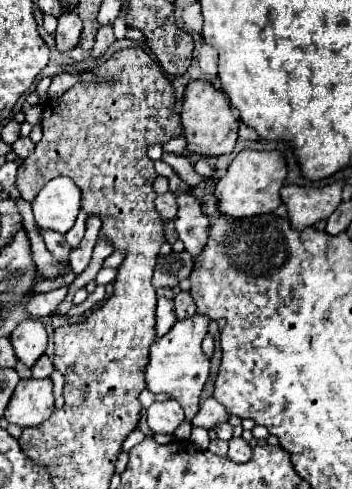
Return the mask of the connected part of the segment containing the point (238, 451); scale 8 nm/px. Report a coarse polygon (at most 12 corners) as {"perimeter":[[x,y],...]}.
{"perimeter":[[230,438],[228,458],[248,462],[252,448],[244,438]]}

